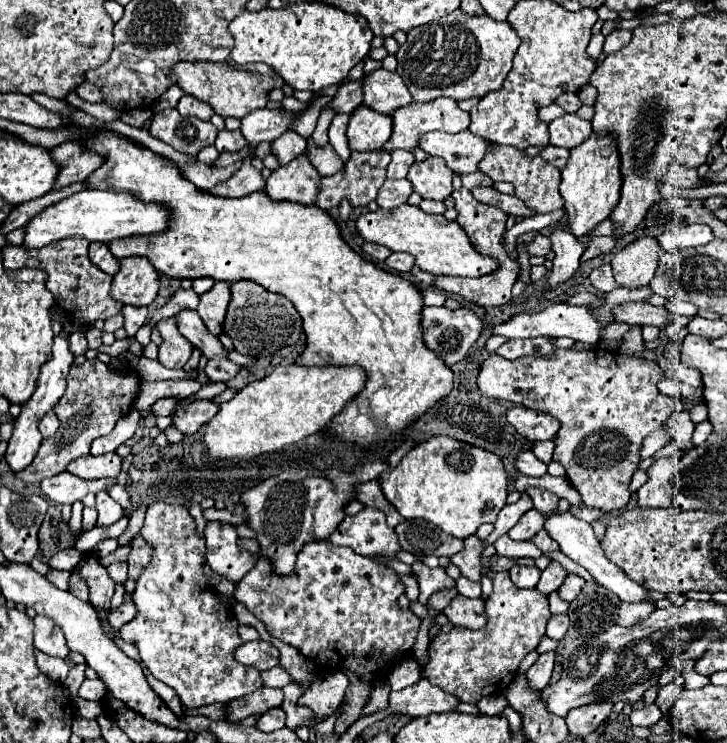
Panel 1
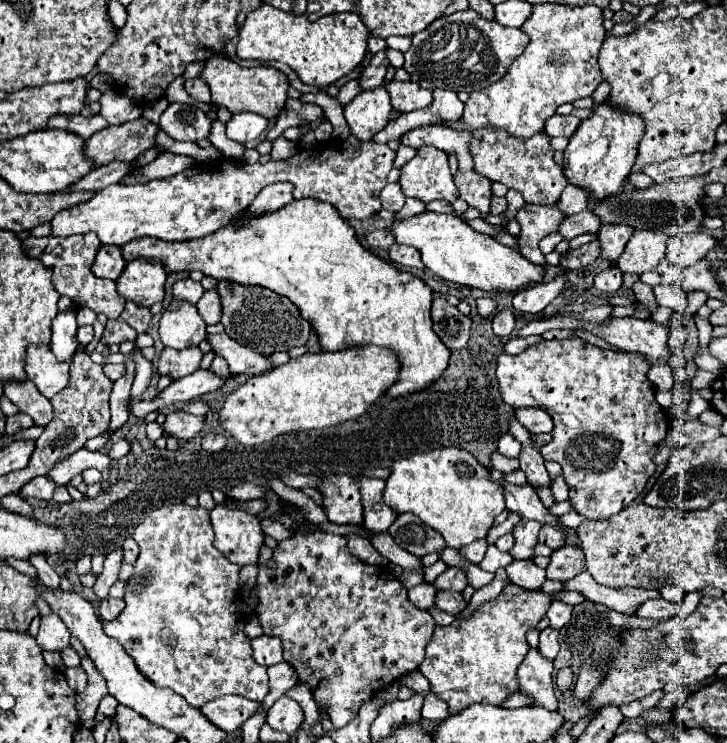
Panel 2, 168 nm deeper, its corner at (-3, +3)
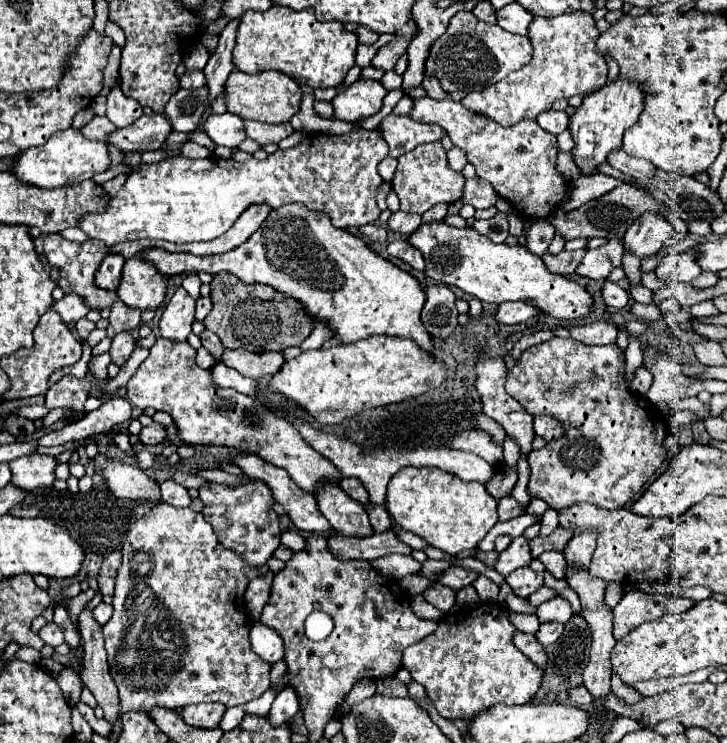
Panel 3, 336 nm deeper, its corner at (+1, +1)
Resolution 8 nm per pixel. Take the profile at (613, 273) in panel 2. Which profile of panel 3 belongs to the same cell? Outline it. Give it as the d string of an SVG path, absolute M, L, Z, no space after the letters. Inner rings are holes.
M606 281L604 289L602 289L602 295L604 295L604 301L606 301L608 307L624 309L628 305L628 293L620 285L616 285L616 283Z

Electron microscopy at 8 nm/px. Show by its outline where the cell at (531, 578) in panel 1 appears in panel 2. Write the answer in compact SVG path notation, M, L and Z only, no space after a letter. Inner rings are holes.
M532 559L530 561L514 561L506 567L506 573L512 583L524 589L540 589L546 581L546 571L538 567Z

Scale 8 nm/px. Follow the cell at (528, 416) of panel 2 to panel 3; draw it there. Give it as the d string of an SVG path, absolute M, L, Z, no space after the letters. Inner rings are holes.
M538 415L538 417L534 417L534 431L536 431L536 435L544 437L546 441L564 437L564 427L562 427L556 419L546 417L546 415Z

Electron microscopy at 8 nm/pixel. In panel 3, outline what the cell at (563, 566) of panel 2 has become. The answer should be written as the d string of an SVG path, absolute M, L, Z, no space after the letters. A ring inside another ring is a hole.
M586 529L586 533L574 535L568 543L568 547L564 549L566 561L568 561L568 569L578 563L580 567L588 567L592 553L596 549L596 531L594 529Z

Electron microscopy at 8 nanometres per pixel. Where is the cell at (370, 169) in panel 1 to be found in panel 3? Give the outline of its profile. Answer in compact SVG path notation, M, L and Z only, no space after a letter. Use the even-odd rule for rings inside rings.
M376 129L366 131L350 131L342 135L332 135L324 131L306 133L304 139L290 149L278 149L276 153L268 155L264 161L250 157L244 163L234 159L188 159L188 157L172 157L160 161L156 165L140 165L130 179L126 179L124 187L118 191L114 199L110 199L108 209L100 215L84 215L80 219L80 229L88 233L92 239L104 241L108 247L120 241L132 239L164 239L172 243L188 243L188 241L212 241L224 235L236 219L254 203L266 203L272 209L288 205L288 203L302 203L312 211L322 211L330 215L332 225L346 229L358 227L366 223L376 223L380 209L376 209L376 191L382 183L378 175L378 163L388 155L388 145L382 141Z

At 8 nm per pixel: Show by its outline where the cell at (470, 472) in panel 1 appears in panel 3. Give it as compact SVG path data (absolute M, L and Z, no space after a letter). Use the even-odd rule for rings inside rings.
M400 469L388 483L386 509L402 529L416 533L446 555L474 549L498 523L496 499L486 493L484 485L476 485L476 481L464 483L456 475L440 469Z

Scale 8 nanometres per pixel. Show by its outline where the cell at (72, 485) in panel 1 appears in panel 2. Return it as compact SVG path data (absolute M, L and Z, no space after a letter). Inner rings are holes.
M44 475L44 477L32 479L30 483L26 483L26 485L20 489L20 495L22 495L24 499L26 499L26 497L38 497L38 499L50 501L56 489L58 489L58 483L52 483L52 479L48 479L48 477Z

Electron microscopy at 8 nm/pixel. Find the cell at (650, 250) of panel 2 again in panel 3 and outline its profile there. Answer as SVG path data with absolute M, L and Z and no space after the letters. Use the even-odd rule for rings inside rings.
M644 213L644 217L638 217L636 223L628 227L624 245L632 253L644 259L646 255L658 253L670 237L672 237L672 227L666 219L662 219L656 213Z

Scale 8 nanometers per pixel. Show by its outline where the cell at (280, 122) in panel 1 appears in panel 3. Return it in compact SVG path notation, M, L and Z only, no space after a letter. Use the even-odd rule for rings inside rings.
M212 113L204 125L202 131L216 143L222 147L230 147L236 149L244 139L244 127L242 127L242 117L234 115L234 113L224 113L224 115L216 115Z

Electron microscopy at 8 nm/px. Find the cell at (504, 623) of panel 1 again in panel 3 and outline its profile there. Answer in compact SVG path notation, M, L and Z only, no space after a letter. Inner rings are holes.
M480 603L478 607L464 609L456 615L444 617L432 635L404 649L402 667L410 671L414 681L424 685L426 695L436 705L438 713L450 721L454 719L468 721L476 717L480 711L486 711L498 703L524 705L540 689L544 673L540 667L532 665L532 661L516 649L516 645L512 645L514 629L516 627L512 627L512 623L508 621L508 611L502 607L502 603Z

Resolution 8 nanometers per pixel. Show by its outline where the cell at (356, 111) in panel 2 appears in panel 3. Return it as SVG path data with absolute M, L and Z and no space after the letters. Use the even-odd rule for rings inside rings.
M372 79L354 81L332 99L336 119L354 123L378 113L386 93L388 91L380 81L372 81Z

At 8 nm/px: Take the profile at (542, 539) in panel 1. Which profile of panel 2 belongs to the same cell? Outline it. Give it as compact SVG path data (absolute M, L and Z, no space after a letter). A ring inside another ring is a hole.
M542 527L538 541L540 541L542 545L552 547L552 549L558 549L558 547L564 545L564 537L562 537L562 533L560 533L556 527Z

